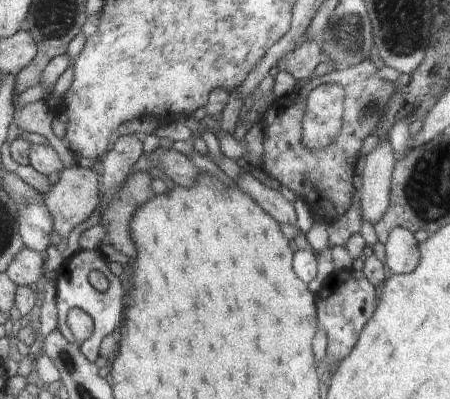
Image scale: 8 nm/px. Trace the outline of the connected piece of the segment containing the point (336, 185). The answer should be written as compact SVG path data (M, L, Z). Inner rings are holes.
M365 58L361 63L348 68L337 67L331 73L305 83L301 89L294 89L291 93L281 96L269 105L260 122L264 133L260 166L275 177L280 185L285 185L287 189L291 189L297 199L301 198L306 201L313 209L315 217L321 221L336 221L351 207L354 191L353 177L359 172L361 166L360 147L368 135L379 134L377 127L383 114L385 114L387 101L393 95L394 88L393 83L379 77L377 71L378 69L375 68L370 58ZM321 84L339 84L344 89L344 112L339 135L325 149L314 150L306 148L302 143L302 119L306 112L307 90L316 88Z

